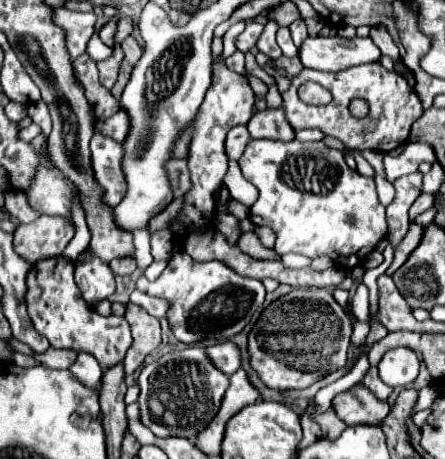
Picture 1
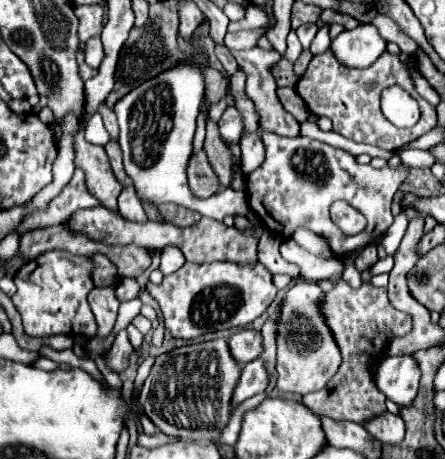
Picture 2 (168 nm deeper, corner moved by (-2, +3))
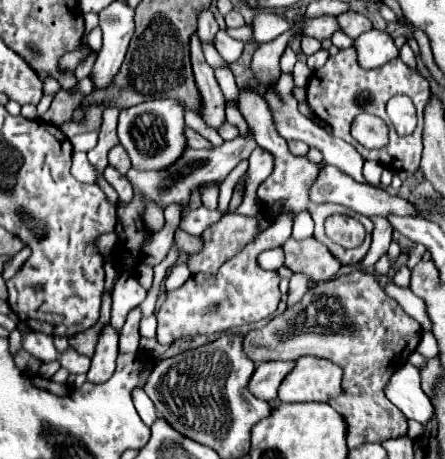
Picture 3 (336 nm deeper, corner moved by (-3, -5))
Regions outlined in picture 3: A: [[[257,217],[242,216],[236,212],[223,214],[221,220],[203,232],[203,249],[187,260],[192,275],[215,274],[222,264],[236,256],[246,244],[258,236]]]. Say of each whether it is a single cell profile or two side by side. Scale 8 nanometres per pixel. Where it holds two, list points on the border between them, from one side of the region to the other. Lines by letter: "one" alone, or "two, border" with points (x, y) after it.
A: one

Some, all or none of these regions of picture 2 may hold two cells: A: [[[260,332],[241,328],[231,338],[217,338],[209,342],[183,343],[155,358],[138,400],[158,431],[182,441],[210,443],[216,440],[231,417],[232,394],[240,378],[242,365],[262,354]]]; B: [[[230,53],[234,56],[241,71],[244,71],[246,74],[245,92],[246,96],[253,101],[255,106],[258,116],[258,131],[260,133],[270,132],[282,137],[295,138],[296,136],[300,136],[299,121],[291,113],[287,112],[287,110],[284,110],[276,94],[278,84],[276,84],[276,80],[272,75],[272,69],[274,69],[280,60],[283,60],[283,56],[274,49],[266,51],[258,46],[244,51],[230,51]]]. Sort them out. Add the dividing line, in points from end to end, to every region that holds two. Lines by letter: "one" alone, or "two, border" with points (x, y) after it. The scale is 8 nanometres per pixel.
A: two, border (228, 340), (229, 353), (241, 365)
B: one

